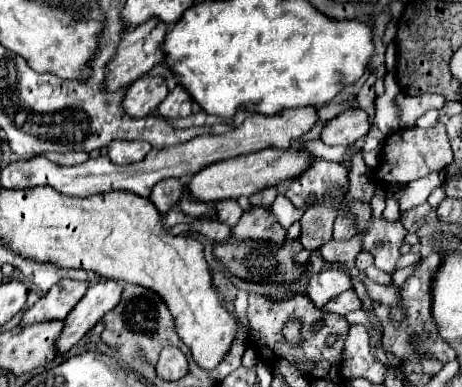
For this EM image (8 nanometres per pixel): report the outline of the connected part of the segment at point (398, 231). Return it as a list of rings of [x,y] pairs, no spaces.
[[[381,217],[373,219],[373,223],[369,223],[369,233],[363,235],[363,251],[373,253],[375,265],[393,277],[405,235],[407,231],[401,223],[387,223]]]

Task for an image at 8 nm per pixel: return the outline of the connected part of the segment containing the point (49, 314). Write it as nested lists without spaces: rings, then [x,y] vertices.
[[[63,279],[49,289],[45,297],[41,297],[33,307],[29,307],[21,315],[21,327],[41,323],[41,321],[63,321],[73,305],[85,295],[89,283],[81,283],[75,279]]]

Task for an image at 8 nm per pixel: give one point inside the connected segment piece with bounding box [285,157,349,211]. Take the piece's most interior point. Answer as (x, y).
(320, 176)

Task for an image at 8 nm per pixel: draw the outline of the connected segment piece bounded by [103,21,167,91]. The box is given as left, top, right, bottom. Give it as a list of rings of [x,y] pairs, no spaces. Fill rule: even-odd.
[[[147,21],[145,25],[139,25],[137,29],[127,29],[123,33],[123,39],[119,41],[117,53],[107,63],[107,81],[103,83],[105,91],[117,91],[121,87],[131,85],[139,77],[147,75],[157,63],[161,63],[163,61],[161,43],[163,43],[165,33],[167,33],[167,29],[165,29],[165,25],[161,25],[161,21]]]

